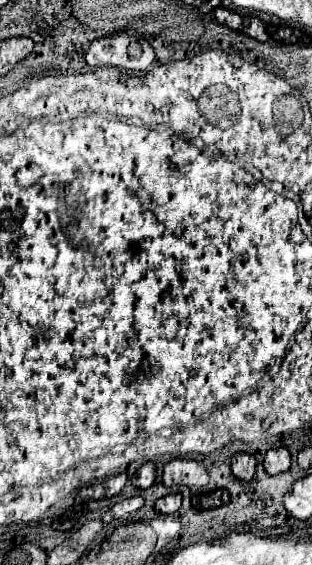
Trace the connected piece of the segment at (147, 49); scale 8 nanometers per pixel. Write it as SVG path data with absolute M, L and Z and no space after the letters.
M117 34L93 40L85 54L85 60L89 66L117 66L145 70L155 60L155 50L143 38Z

